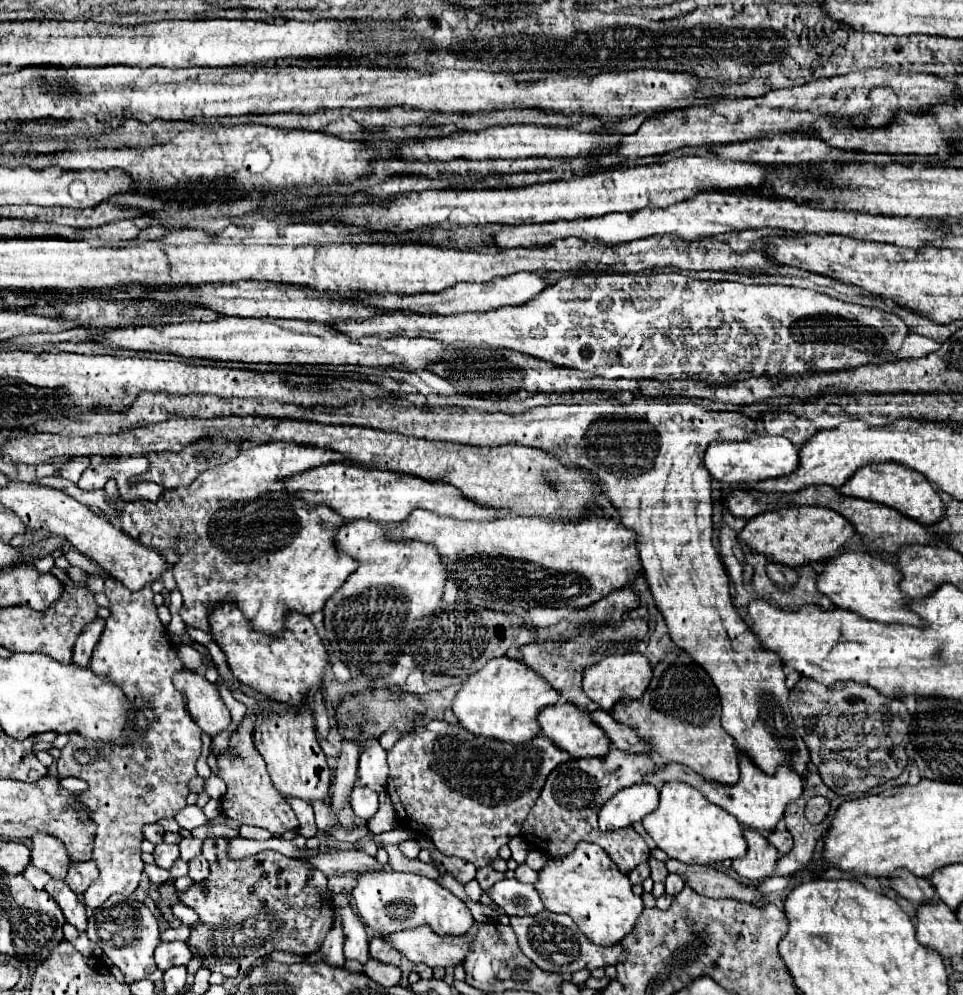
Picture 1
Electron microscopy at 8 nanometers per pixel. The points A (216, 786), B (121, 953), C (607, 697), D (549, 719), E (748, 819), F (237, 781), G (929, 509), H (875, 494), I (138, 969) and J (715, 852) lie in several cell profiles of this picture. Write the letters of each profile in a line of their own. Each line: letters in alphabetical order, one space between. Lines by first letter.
A
B I
C
D
E
F
G H
J

